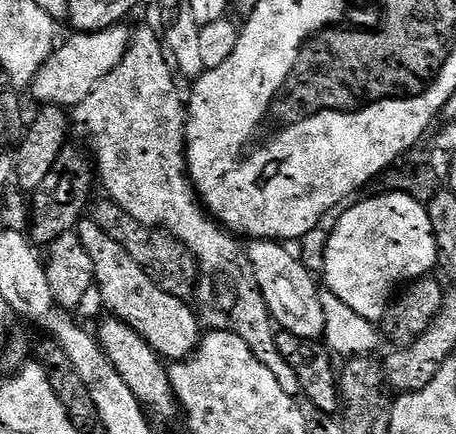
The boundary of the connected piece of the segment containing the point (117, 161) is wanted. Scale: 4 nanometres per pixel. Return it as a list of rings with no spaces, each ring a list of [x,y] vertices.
[[[141,26],[138,30],[132,31],[129,39],[129,47],[123,56],[123,60],[101,83],[91,92],[91,96],[87,96],[87,100],[83,100],[79,105],[72,107],[71,122],[81,134],[86,134],[89,137],[88,149],[91,151],[92,161],[95,163],[95,174],[99,179],[99,186],[106,190],[108,197],[122,206],[127,213],[135,218],[141,225],[150,228],[158,228],[164,233],[175,236],[179,241],[197,257],[197,288],[195,291],[195,313],[202,323],[209,330],[224,330],[226,328],[238,334],[247,344],[247,348],[251,348],[251,352],[255,352],[255,356],[263,364],[267,364],[267,368],[271,368],[275,380],[279,380],[279,385],[283,388],[283,392],[287,392],[287,396],[295,399],[302,397],[301,389],[299,388],[299,379],[295,377],[295,372],[291,368],[291,364],[287,364],[287,360],[283,360],[283,356],[279,356],[279,348],[277,347],[277,332],[278,327],[275,325],[267,304],[263,300],[261,290],[257,286],[255,280],[255,272],[253,265],[249,262],[249,255],[244,245],[240,246],[238,239],[234,237],[230,231],[226,230],[216,218],[209,217],[204,206],[201,205],[201,199],[197,197],[197,191],[193,188],[193,182],[189,178],[189,164],[185,161],[185,120],[187,117],[186,107],[183,105],[183,94],[177,91],[178,79],[175,77],[174,67],[171,65],[170,59],[167,57],[167,51],[163,45],[162,39],[159,37],[158,31],[153,30],[149,26]]]

